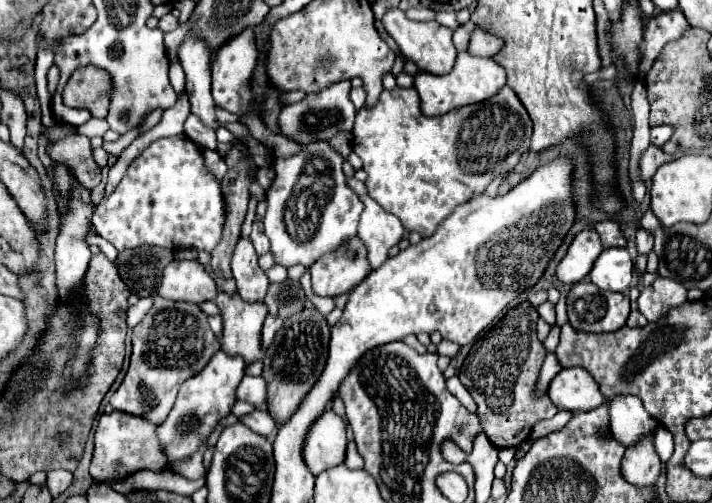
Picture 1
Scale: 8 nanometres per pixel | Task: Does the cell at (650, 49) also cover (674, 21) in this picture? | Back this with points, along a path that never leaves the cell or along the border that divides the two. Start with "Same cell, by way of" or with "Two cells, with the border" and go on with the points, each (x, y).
Same cell, by way of (671, 30)

